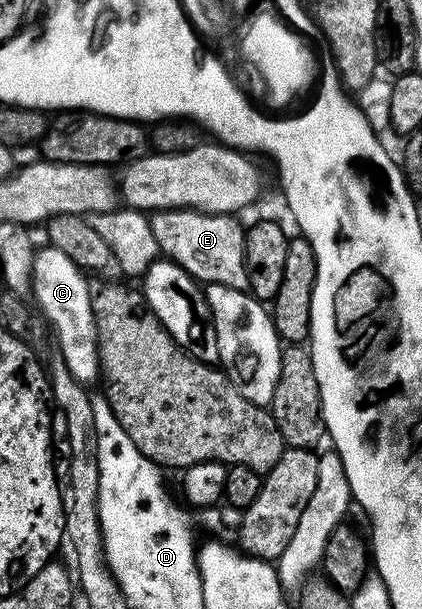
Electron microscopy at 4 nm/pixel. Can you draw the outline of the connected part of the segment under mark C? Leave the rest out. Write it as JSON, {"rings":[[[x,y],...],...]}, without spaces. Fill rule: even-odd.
{"rings":[[[51,247],[37,248],[32,265],[32,279],[30,282],[31,296],[36,296],[35,308],[42,314],[45,322],[50,326],[54,334],[54,341],[60,344],[59,356],[64,366],[70,371],[70,375],[81,386],[88,387],[92,380],[101,376],[100,351],[96,347],[96,324],[92,314],[92,293],[88,289],[89,278],[76,266],[62,251]]]}

